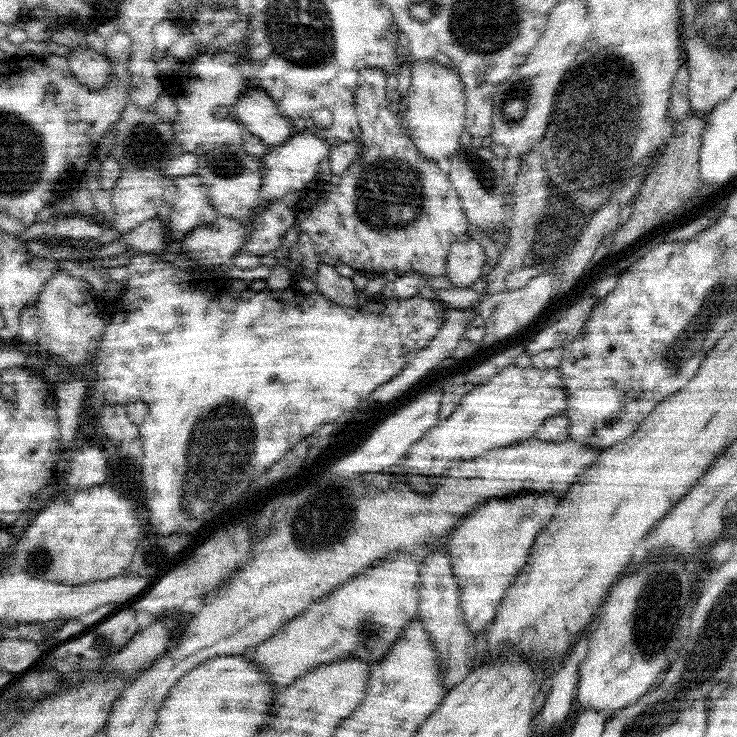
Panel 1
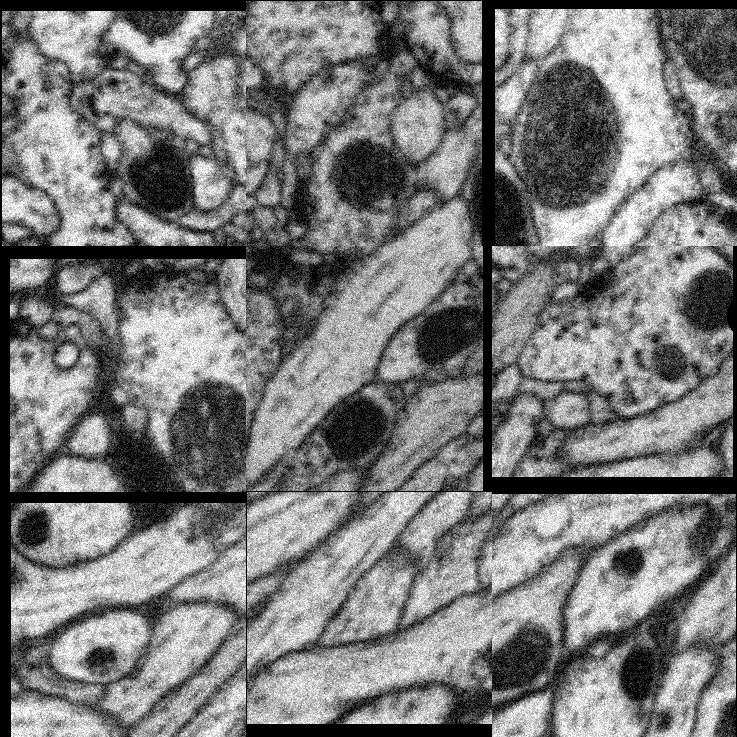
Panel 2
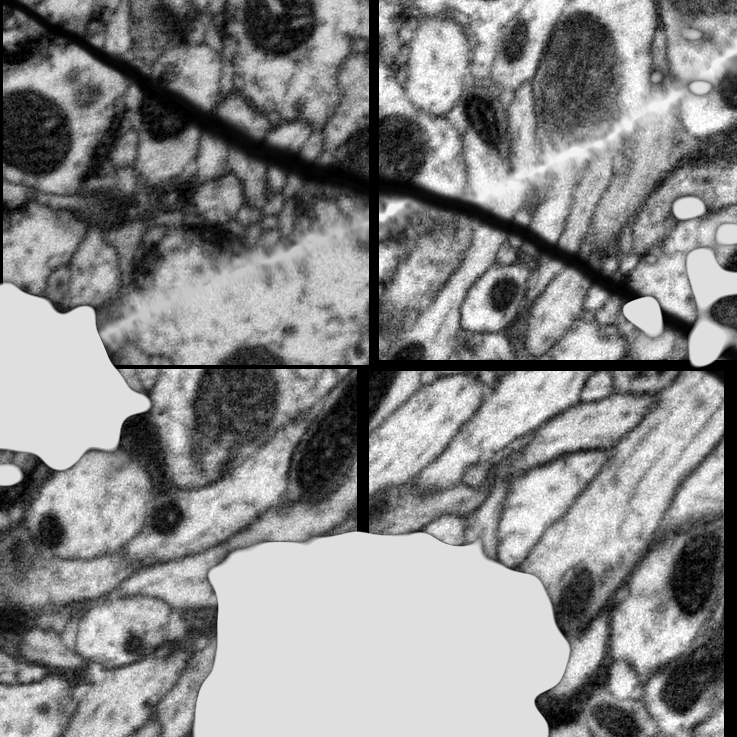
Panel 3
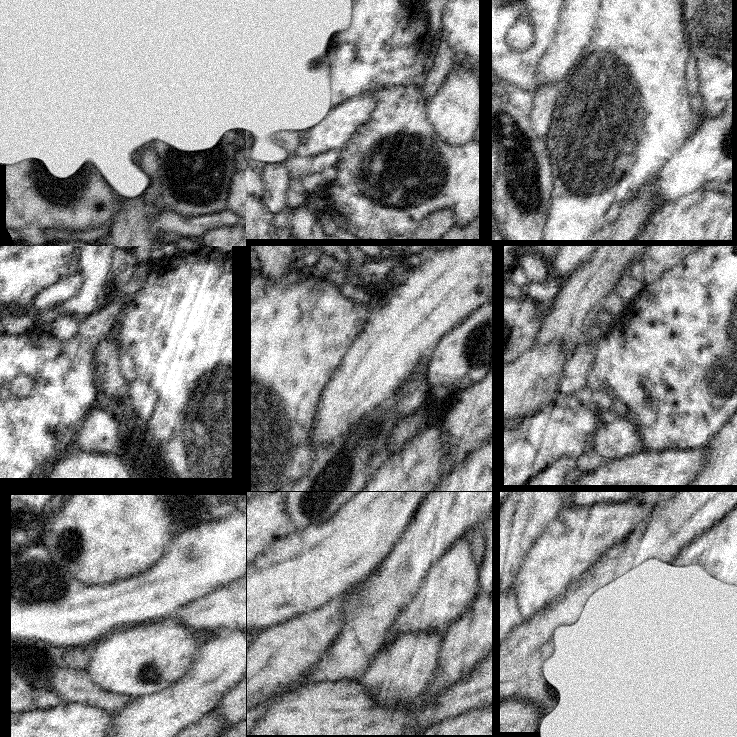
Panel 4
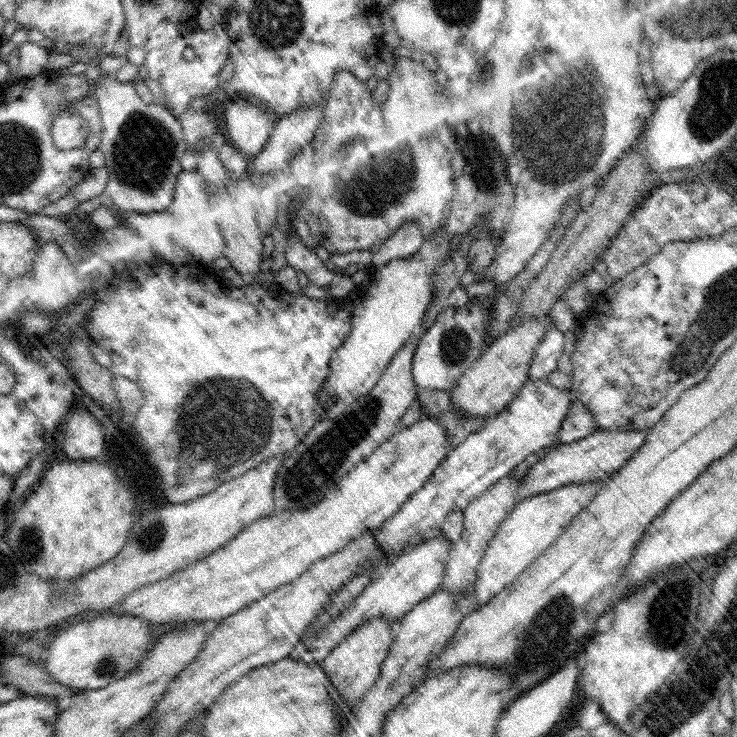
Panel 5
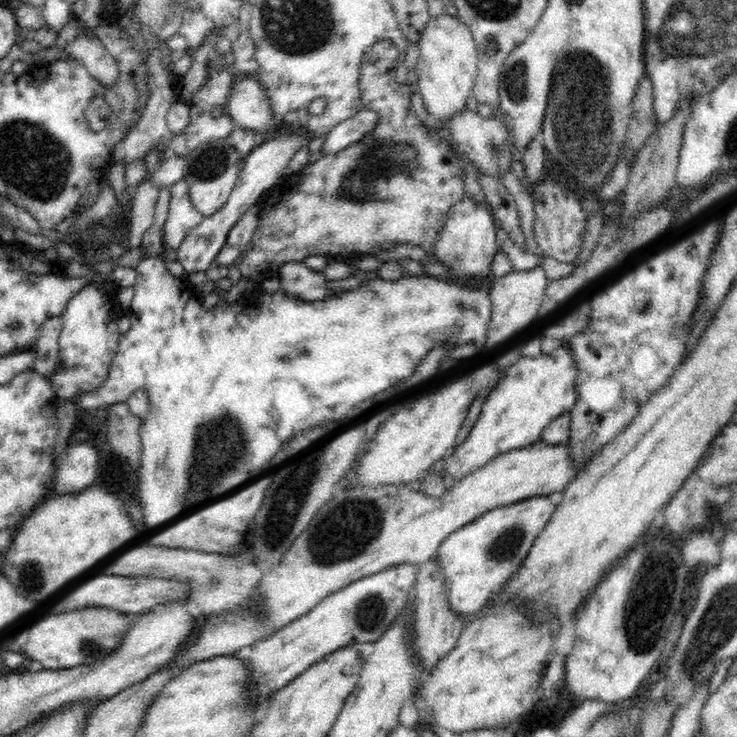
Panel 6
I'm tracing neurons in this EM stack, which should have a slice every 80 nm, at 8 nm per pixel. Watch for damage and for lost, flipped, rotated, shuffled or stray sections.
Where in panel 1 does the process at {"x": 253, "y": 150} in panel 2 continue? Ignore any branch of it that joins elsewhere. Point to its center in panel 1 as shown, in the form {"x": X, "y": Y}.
{"x": 257, "y": 112}

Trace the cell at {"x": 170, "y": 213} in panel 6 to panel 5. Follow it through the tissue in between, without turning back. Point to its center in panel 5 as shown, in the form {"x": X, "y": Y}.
{"x": 192, "y": 190}

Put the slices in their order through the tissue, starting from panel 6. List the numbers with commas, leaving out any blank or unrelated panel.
6, 1, 3, 5, 4, 2

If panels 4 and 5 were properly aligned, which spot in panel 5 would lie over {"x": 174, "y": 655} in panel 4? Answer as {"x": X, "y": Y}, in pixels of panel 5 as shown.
{"x": 128, "y": 643}

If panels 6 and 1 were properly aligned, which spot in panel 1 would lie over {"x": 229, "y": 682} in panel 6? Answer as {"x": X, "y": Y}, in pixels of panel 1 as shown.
{"x": 222, "y": 685}

